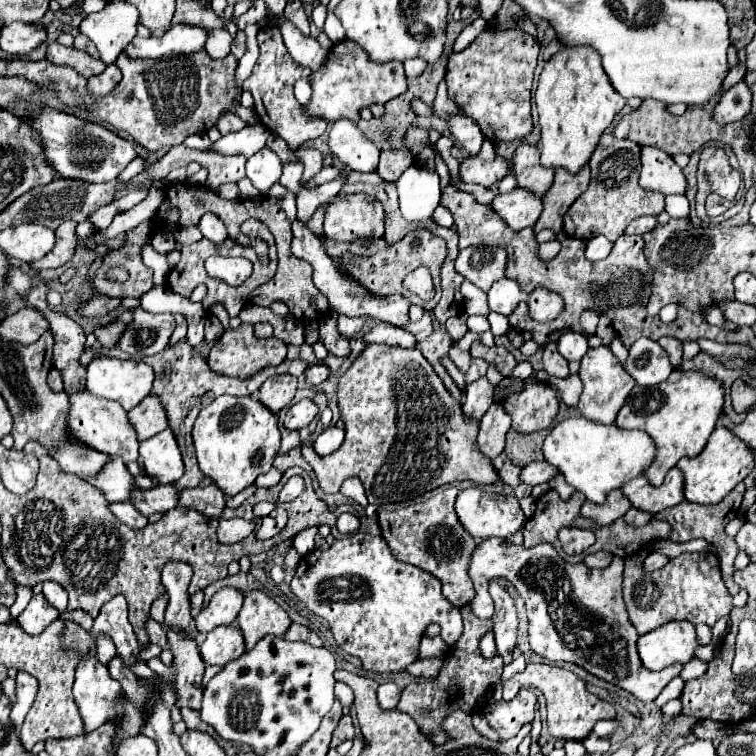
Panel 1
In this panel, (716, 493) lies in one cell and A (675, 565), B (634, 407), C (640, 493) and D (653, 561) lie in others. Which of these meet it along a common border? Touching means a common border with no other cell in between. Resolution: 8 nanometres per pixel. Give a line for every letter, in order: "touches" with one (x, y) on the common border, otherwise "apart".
A: apart
B: touches (703, 447)
C: touches (683, 480)
D: apart

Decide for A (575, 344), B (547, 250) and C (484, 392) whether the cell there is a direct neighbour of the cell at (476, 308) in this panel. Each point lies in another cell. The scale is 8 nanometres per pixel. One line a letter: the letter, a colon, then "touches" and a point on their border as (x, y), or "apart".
A: apart
B: apart
C: apart

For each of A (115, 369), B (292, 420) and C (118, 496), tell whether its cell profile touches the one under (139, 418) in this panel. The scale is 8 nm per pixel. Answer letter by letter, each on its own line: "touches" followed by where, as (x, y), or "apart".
A: touches (139, 402)
B: apart
C: apart

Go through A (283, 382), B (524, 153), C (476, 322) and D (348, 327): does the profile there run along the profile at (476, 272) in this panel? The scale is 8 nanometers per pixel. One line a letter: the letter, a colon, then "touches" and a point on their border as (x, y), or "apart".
A: apart
B: apart
C: apart
D: apart

